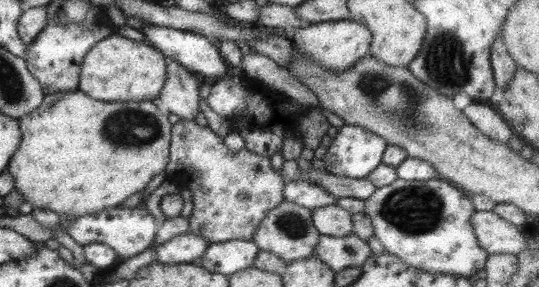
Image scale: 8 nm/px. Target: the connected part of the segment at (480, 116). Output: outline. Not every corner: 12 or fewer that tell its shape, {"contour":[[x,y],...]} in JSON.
{"contour":[[479,101],[463,113],[482,134],[506,144],[514,134],[500,113]]}

